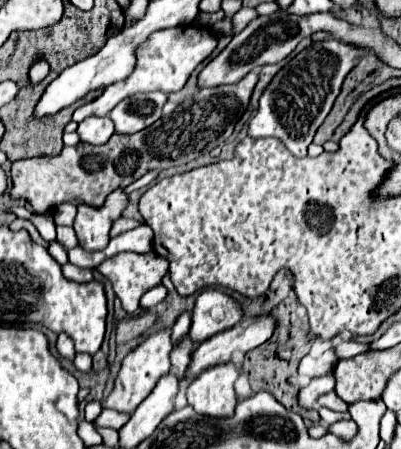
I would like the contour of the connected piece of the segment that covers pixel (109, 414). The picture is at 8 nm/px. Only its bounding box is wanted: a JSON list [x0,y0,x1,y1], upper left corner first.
[96,410,130,430]

